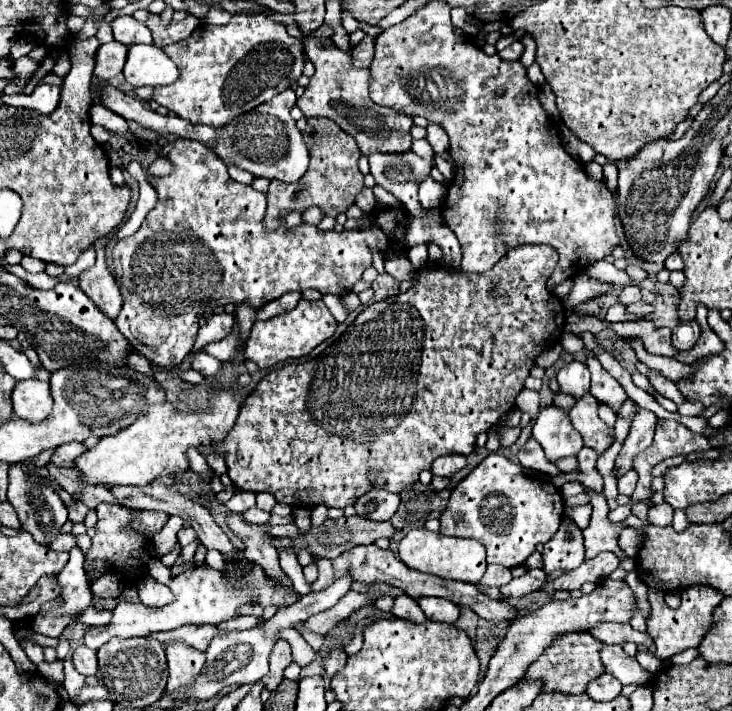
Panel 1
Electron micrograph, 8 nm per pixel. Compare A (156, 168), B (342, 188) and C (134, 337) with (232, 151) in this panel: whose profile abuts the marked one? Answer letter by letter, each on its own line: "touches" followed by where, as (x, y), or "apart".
A: apart
B: touches (305, 169)
C: touches (207, 148)

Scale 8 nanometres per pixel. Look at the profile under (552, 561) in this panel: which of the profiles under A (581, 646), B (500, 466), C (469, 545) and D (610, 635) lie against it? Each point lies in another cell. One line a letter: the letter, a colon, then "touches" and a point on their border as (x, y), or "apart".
A: apart
B: touches (555, 533)
C: apart
D: apart

